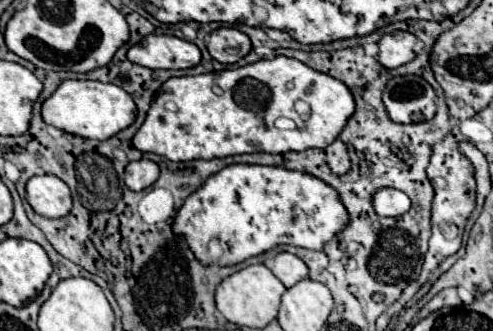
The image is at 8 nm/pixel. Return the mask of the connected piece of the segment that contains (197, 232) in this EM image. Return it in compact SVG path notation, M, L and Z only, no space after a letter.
M237 163L213 173L197 193L191 193L171 229L177 237L185 237L203 265L231 267L277 245L321 251L347 223L349 213L339 193L319 177L285 167Z

